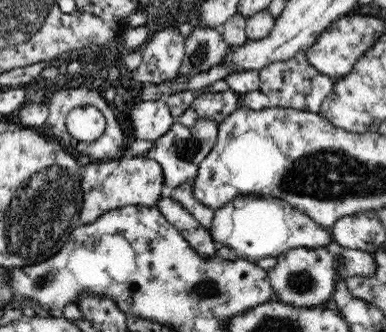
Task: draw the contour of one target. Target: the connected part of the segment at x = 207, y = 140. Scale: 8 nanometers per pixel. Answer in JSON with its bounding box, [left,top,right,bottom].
[143,119,218,189]

